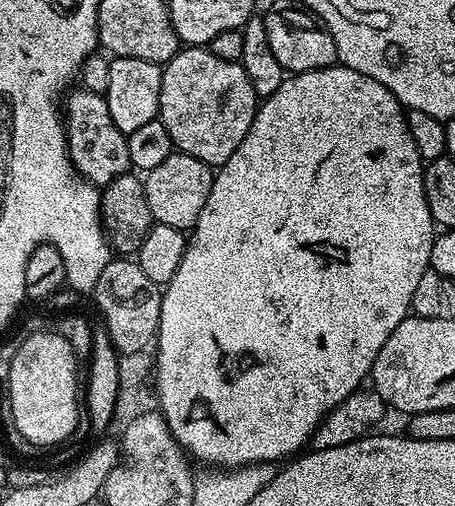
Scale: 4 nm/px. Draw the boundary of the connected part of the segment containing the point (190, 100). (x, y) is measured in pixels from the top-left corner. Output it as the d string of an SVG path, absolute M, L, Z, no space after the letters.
M183 46L162 67L158 118L164 129L168 129L168 137L172 137L175 148L181 154L196 157L212 169L221 167L224 161L228 161L228 157L232 157L232 153L236 153L236 145L244 141L258 111L259 102L258 94L252 89L241 62L224 61L224 57L216 57L216 53L205 46Z

